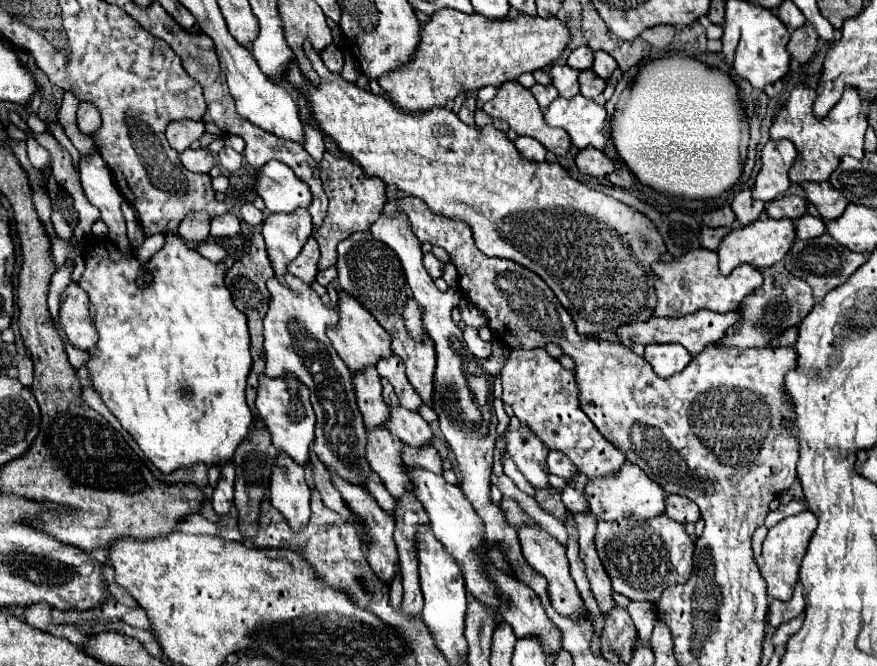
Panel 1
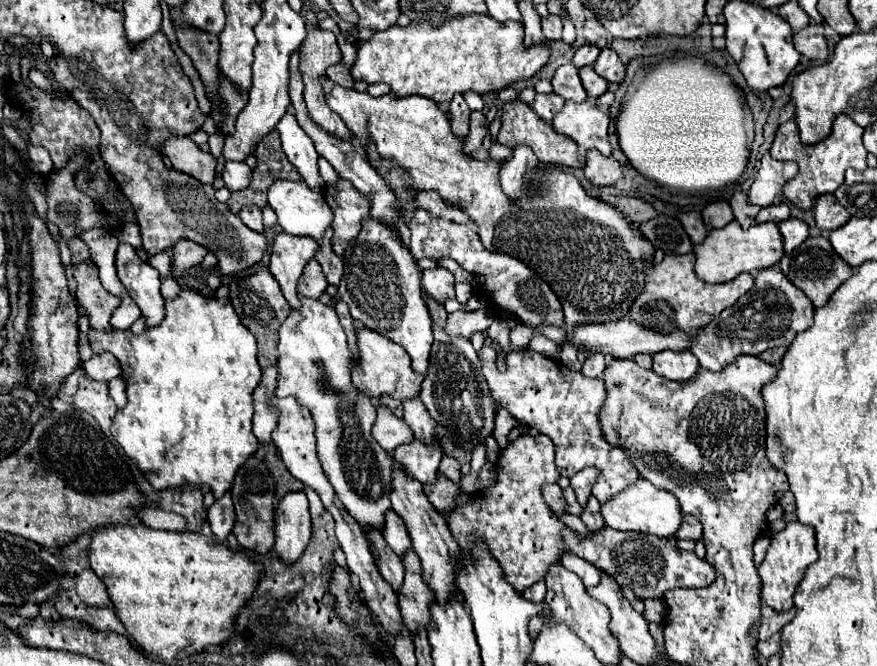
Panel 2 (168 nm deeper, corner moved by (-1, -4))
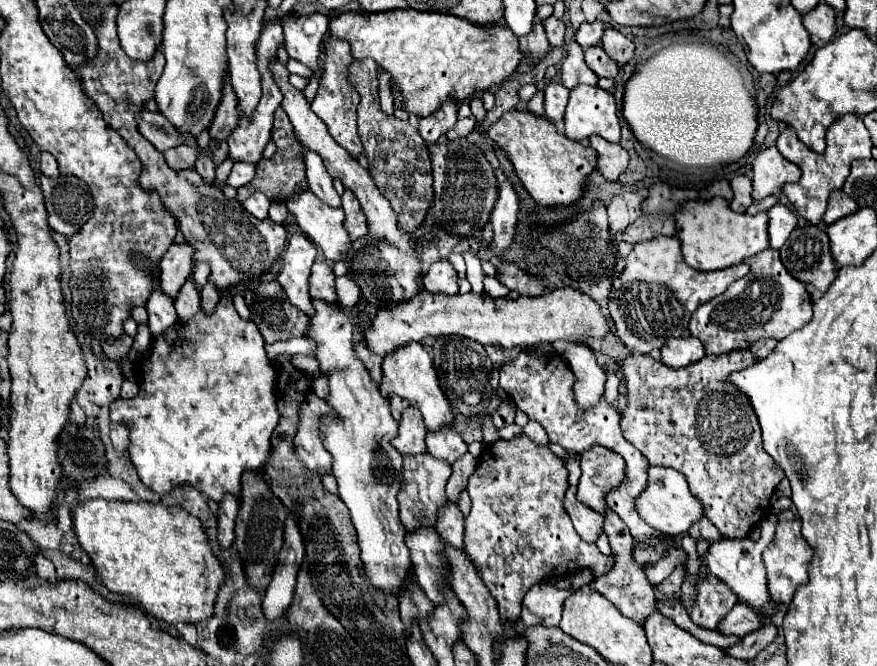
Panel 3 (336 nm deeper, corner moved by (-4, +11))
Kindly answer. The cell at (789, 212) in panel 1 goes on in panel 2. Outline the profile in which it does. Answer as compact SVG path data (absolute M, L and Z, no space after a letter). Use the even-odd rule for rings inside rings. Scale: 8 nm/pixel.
M779 202L779 204L771 204L767 208L761 208L761 212L757 214L755 222L783 222L791 216L789 212L789 204Z

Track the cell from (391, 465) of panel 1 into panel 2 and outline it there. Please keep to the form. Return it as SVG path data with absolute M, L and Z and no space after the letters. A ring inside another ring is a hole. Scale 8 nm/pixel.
M393 462L393 478L391 478L393 490L391 490L391 506L393 510L403 518L411 542L413 542L413 550L417 552L419 560L421 560L421 568L423 568L423 580L429 584L429 588L437 594L437 602L445 602L449 598L449 594L455 588L455 572L453 572L453 564L451 564L451 554L459 554L457 552L457 542L453 540L453 534L449 532L447 520L433 508L433 504L427 500L421 484L417 484L417 480L413 480L413 476L409 476L405 472L405 468L401 468L401 464Z

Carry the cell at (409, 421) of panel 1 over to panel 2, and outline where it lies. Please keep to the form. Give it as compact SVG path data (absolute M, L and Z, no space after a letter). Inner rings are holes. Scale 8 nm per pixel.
M413 440L413 444L401 444L393 456L397 462L419 482L435 482L435 474L439 468L439 460L443 456L441 448L429 448L429 444L421 444L421 440Z

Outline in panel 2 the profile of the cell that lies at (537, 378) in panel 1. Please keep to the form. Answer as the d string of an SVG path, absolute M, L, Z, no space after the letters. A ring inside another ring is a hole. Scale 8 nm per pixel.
M491 346L481 348L479 360L495 402L505 406L519 422L537 428L541 434L553 440L555 464L561 476L571 476L587 466L597 468L599 476L593 484L593 496L597 496L599 502L609 500L613 494L637 480L637 470L633 464L629 464L625 452L607 444L601 434L597 418L605 400L605 384L601 378L587 378L581 372L567 368L561 360L551 360L533 350L509 352L509 366L505 372L497 370L495 350Z

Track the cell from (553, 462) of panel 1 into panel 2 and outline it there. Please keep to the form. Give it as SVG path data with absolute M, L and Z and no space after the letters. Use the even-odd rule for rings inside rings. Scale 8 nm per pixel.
M585 468L585 470L581 470L581 472L577 472L577 474L573 474L573 476L569 478L571 488L575 490L577 500L579 500L581 506L587 504L587 498L589 498L589 494L591 494L591 486L595 484L597 474L599 474L599 472L597 472L595 468Z

